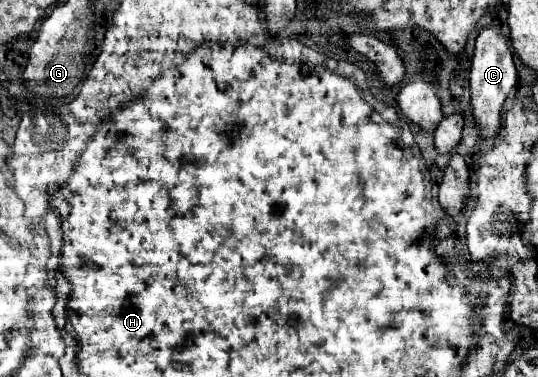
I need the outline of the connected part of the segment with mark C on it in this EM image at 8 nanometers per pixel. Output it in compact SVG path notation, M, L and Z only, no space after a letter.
M486 25L480 35L476 37L476 51L472 57L470 69L470 93L472 93L472 111L478 127L482 129L482 139L494 137L500 127L500 111L510 93L516 85L516 67L512 61L512 51L508 39L500 33L498 25Z

